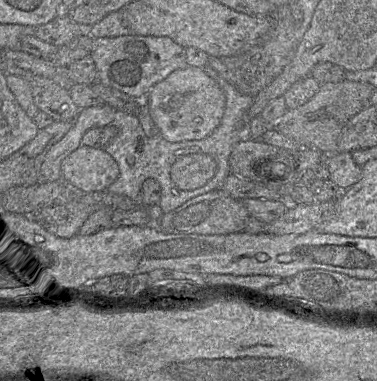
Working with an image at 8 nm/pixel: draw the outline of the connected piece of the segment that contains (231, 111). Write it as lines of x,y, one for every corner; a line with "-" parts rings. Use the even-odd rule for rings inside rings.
207,65
204,69
223,90
226,105
218,127
203,139
171,143
161,135
148,138
136,114
115,112
111,125
117,129
117,134
104,147
104,150
118,164
119,176
106,190
110,193
124,195
139,206
139,192
142,184
147,179
156,180
161,187
161,198
158,205
146,207
150,216
150,224
156,222
164,213
177,209
187,201
221,188
224,180
230,174
229,157
232,149
246,137
246,113
255,97
240,93

